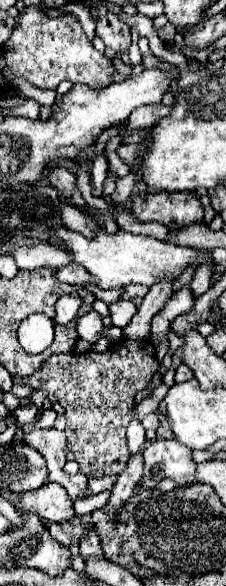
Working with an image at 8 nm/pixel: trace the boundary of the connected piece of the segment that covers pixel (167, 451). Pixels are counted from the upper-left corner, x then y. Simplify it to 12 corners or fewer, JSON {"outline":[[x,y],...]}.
{"outline":[[155,438],[145,446],[141,486],[193,480],[191,448]]}

